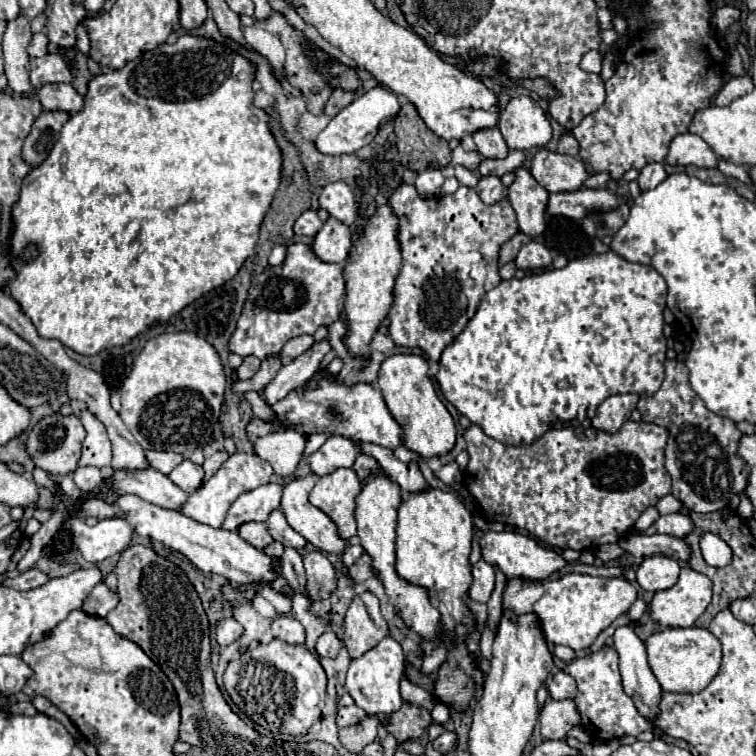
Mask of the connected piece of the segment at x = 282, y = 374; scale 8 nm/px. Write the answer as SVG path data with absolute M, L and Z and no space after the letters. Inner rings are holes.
M328 339L316 341L306 353L302 353L300 357L296 357L294 361L290 361L288 365L282 365L282 369L278 371L278 375L266 385L264 389L264 401L268 405L280 401L282 397L286 397L292 389L302 387L304 383L310 381L310 377L318 371L320 361L324 359L324 355L330 351L330 343Z

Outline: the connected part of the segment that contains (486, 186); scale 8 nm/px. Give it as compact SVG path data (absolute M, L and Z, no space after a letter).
M480 177L478 179L478 185L474 187L476 193L480 195L480 199L486 203L486 205L494 205L496 201L500 201L506 193L506 189L502 187L500 179L498 177Z

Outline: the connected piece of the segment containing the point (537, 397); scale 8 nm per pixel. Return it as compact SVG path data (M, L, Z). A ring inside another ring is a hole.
M612 249L606 253L598 255L588 255L588 257L578 257L572 259L566 267L562 269L548 269L542 273L526 275L524 279L510 279L510 281L500 281L492 291L488 291L482 299L480 305L474 313L474 317L468 321L468 325L462 329L462 333L448 345L440 357L440 371L436 373L436 381L440 385L442 395L462 413L470 419L470 423L478 425L486 435L492 439L504 443L504 445L532 445L536 439L542 437L544 429L552 427L556 419L560 421L572 421L576 419L578 411L582 411L582 419L592 419L596 407L610 395L616 393L636 393L636 395L652 395L660 389L662 379L664 379L664 361L666 361L666 337L662 333L664 317L662 311L666 307L666 283L664 277L652 269L650 265L640 265L640 263L630 263ZM566 377L568 379L568 389L558 389L556 383L558 379Z

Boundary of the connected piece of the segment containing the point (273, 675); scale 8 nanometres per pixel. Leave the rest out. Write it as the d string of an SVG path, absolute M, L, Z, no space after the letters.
M278 639L268 645L258 645L254 651L244 651L238 661L232 661L224 673L224 687L242 713L272 733L306 735L308 729L320 719L326 701L326 673L318 657L314 657L304 645L288 645Z

